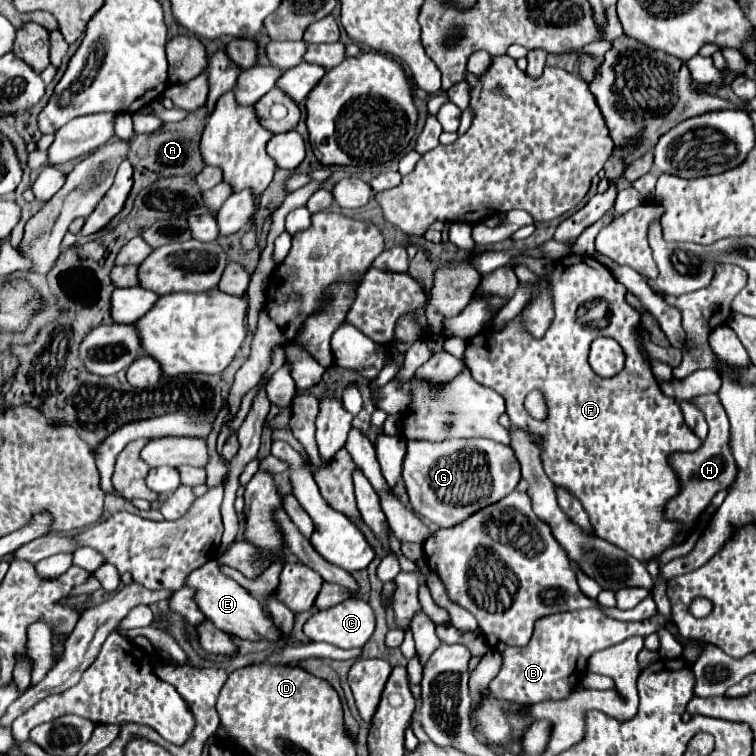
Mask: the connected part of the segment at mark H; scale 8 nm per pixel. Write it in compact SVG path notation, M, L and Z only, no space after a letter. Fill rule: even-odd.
M717 395L695 397L695 399L691 399L691 403L695 403L701 411L705 411L705 419L709 423L709 433L707 433L707 439L701 445L701 449L697 449L695 453L669 457L669 463L673 465L673 469L679 475L679 481L681 481L681 493L667 503L667 517L685 523L685 531L679 535L679 541L683 541L685 535L689 533L689 529L695 527L695 523L705 513L713 495L721 489L727 489L737 475L737 463L735 463L731 447L729 447L729 439L731 439L729 419L725 415L725 409L721 407L719 397Z

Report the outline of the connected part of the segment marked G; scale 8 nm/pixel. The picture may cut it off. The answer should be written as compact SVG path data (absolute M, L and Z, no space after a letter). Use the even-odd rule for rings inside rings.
M411 439L403 461L403 481L415 513L439 527L453 527L473 511L509 495L521 481L521 471L513 449L491 439L445 439L441 443Z

